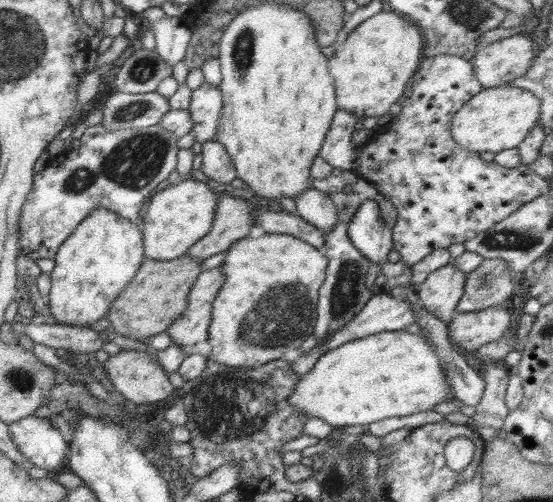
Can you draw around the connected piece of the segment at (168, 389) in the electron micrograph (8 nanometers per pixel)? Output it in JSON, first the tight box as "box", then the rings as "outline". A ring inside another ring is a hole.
{"box":[103,350,176,404],"outline":[[[123,350],[117,354],[110,355],[109,359],[104,361],[103,364],[105,371],[108,373],[108,378],[110,378],[110,382],[112,382],[112,386],[114,386],[114,388],[116,388],[126,400],[131,400],[134,404],[149,404],[161,401],[168,398],[168,396],[170,397],[174,390],[176,390],[176,388],[170,383],[170,373],[163,369],[163,366],[156,360],[152,351],[140,352],[139,350]]]}

